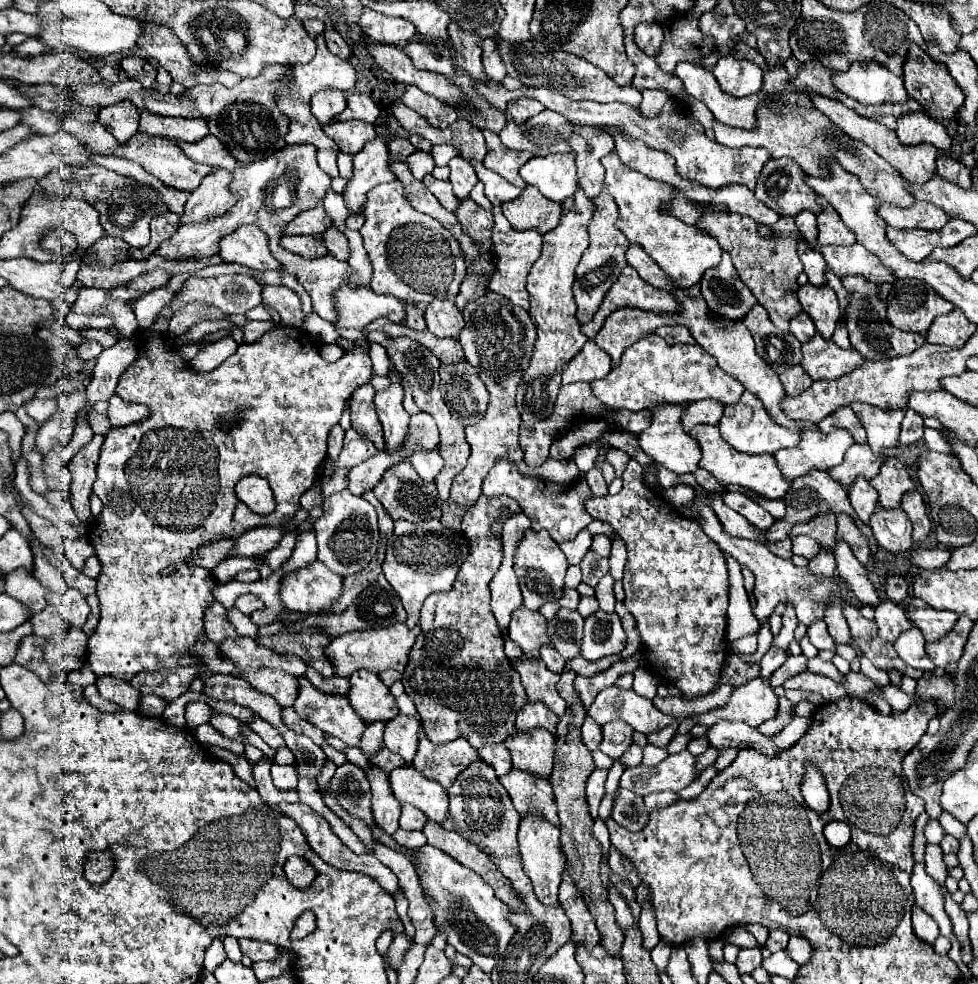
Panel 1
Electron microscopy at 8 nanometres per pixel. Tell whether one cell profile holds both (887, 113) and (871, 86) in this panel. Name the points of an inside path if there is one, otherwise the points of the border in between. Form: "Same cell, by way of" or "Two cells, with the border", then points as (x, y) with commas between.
Two cells, with the border (839, 93), (844, 93), (858, 102), (873, 105), (904, 103), (909, 98)

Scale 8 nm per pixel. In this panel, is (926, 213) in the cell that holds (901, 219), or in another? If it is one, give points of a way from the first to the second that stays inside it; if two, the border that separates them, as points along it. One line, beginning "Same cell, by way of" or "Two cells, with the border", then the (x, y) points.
Same cell, by way of (913, 216)

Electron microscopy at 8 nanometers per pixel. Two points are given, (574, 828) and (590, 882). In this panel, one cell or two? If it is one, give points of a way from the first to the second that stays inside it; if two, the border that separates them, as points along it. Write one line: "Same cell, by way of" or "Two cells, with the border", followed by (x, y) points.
Same cell, by way of (588, 874)

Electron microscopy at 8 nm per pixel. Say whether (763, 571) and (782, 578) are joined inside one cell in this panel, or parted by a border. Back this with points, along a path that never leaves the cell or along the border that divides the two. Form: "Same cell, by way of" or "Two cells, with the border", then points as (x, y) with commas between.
Same cell, by way of (772, 577)

